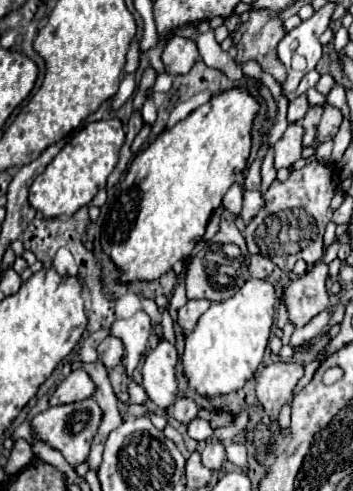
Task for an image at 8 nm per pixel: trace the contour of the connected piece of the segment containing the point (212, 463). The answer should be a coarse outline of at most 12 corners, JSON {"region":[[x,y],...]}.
{"region":[[208,441],[200,449],[202,465],[220,469],[226,461],[224,445]]}

